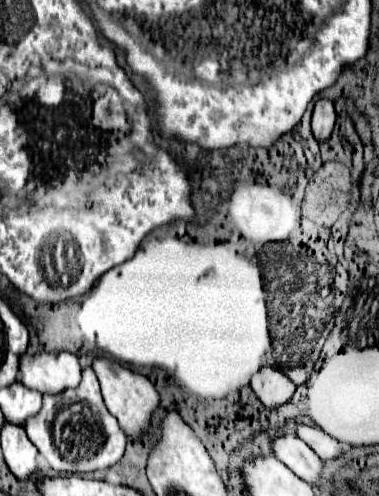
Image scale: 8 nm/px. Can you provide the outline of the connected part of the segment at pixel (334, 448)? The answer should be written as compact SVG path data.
M298 424L296 426L296 434L298 438L302 438L322 460L336 460L342 452L344 446L334 440L332 436L328 436L324 430L320 430L318 426L308 426L308 424Z

